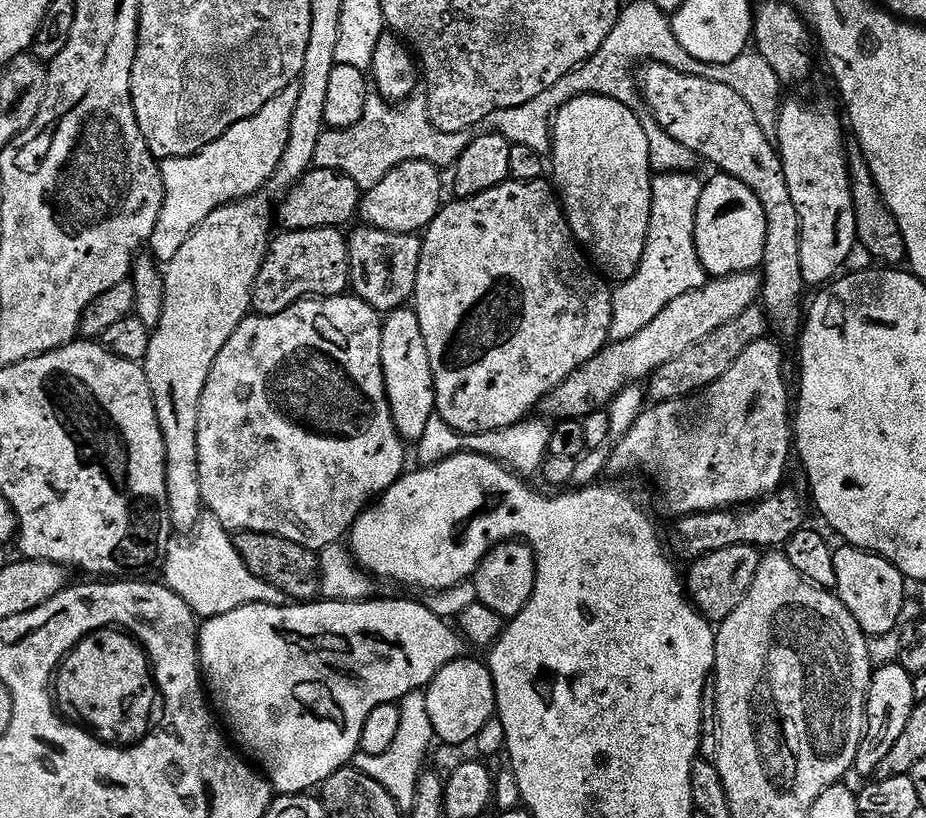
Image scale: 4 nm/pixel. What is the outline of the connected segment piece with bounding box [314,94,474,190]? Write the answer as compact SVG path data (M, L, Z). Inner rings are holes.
M379 94L369 95L362 118L349 128L325 130L318 138L318 150L314 150L315 167L338 170L350 178L362 190L378 186L392 168L411 160L421 160L435 168L448 170L464 153L474 138L471 131L443 132L430 122L425 97L413 94L407 100L392 102Z

